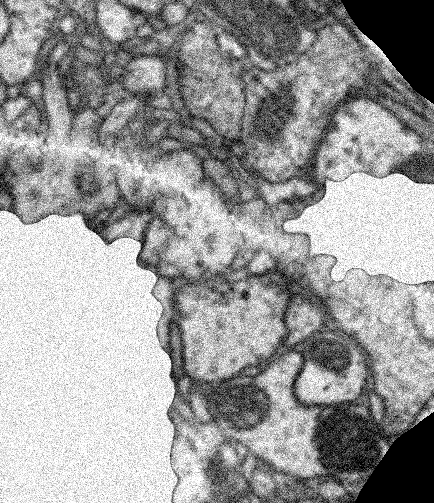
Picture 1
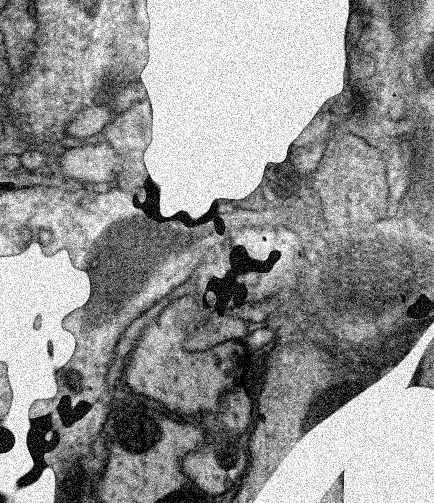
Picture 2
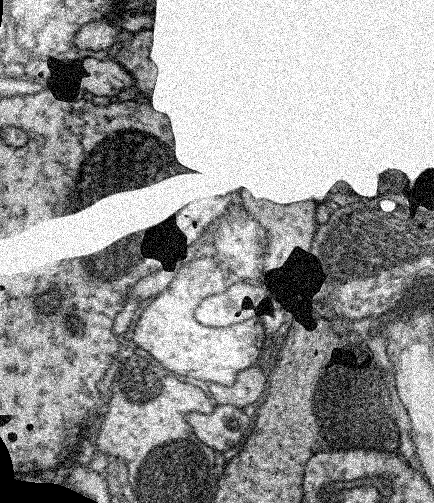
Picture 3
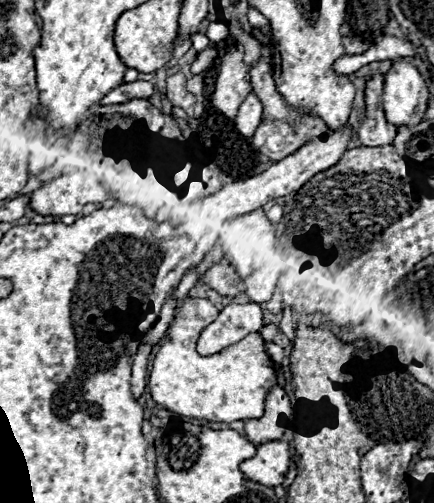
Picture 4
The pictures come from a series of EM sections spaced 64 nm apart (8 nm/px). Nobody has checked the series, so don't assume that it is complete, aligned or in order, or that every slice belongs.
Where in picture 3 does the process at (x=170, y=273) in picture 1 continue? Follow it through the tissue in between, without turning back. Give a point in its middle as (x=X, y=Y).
(x=239, y=241)

